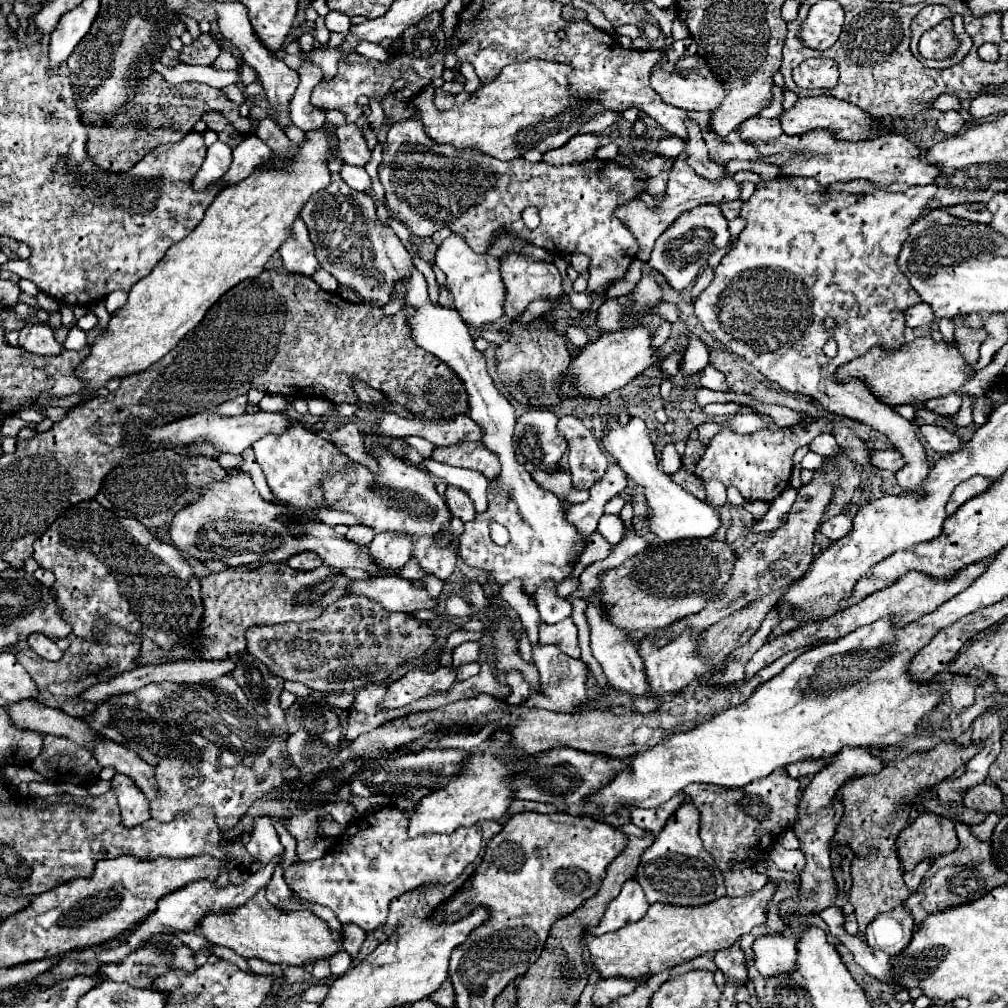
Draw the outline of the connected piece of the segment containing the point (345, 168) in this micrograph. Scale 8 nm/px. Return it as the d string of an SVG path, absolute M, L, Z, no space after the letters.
M342 165L340 169L340 179L346 181L352 189L356 191L368 191L372 187L372 181L366 173L364 167L352 167L352 165Z

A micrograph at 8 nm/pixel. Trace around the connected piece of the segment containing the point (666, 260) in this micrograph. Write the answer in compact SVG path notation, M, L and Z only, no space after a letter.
M700 205L692 211L686 211L684 215L680 215L662 235L660 239L656 239L654 249L650 253L650 259L646 261L654 271L662 273L666 283L674 289L674 291L682 291L684 287L688 287L698 273L708 267L708 257L720 249L726 247L730 241L730 233L728 233L728 221L726 217L720 213L718 205Z

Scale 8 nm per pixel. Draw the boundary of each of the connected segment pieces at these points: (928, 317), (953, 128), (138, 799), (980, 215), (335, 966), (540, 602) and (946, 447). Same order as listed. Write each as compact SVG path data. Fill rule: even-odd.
M918 303L918 305L912 305L904 311L904 317L906 317L906 327L914 329L914 327L924 327L928 325L930 321L934 321L932 317L932 309L926 305L926 303Z
M946 111L946 113L940 113L938 117L938 129L946 135L958 135L958 131L962 131L964 125L966 121L960 117L958 111Z
M116 775L112 779L112 789L116 791L118 805L120 805L126 827L134 827L134 825L140 825L150 819L148 799L136 787L136 783L132 783L132 779L128 779L128 775Z
M964 203L964 205L954 205L946 209L950 215L960 217L960 219L968 219L972 223L984 223L988 225L992 221L992 213L986 209L984 203Z
M338 951L338 953L330 959L330 971L332 971L334 977L344 975L344 973L350 969L350 965L352 965L352 959L350 959L350 955L348 955L346 951Z
M544 581L534 593L536 607L538 607L540 619L544 623L558 623L572 615L572 605L556 593L556 587L558 585L552 581Z
M922 425L920 433L928 441L928 445L940 453L952 453L964 447L964 441L956 433L950 433L938 425Z

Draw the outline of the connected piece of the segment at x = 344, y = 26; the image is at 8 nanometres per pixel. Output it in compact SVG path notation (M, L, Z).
M330 11L330 13L326 15L326 25L328 25L330 31L342 33L342 35L346 35L346 33L352 29L350 17L344 15L344 13L340 13L340 11Z

